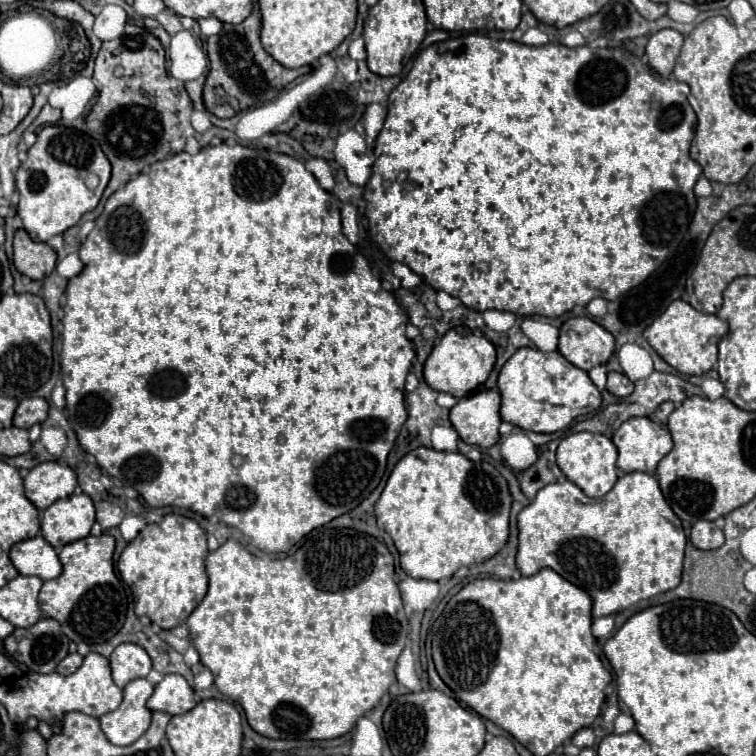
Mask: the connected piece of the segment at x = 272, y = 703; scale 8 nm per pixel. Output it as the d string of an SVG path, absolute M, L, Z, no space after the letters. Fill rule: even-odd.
M328 525L314 529L306 535L302 545L294 555L288 555L284 559L260 559L256 555L250 555L236 539L228 539L224 545L220 545L216 551L212 551L206 557L206 573L208 573L208 593L202 599L202 603L190 613L186 619L190 641L200 653L200 663L208 667L214 675L214 685L218 691L232 701L240 703L250 727L270 739L334 739L340 737L356 725L356 719L362 717L366 711L372 711L382 695L390 689L392 683L396 683L394 667L396 659L402 653L406 645L408 635L408 619L404 613L400 589L394 581L394 557L388 551L384 543L380 543L376 537L360 533L356 529L332 529Z

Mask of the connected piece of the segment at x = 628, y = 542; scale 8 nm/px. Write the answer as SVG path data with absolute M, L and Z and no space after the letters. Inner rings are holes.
M652 473L622 475L616 485L600 499L588 499L574 483L550 483L542 487L534 501L518 513L518 555L516 565L522 575L534 575L548 567L562 575L566 581L584 589L592 597L592 617L614 615L638 601L666 593L680 583L684 561L686 535L680 519L670 511L658 479Z

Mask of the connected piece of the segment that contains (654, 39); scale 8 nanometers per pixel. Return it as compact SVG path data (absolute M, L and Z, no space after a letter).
M662 29L654 35L650 35L648 45L646 45L646 55L648 55L650 67L656 73L660 73L662 77L668 77L678 59L682 41L684 41L684 37L674 29Z

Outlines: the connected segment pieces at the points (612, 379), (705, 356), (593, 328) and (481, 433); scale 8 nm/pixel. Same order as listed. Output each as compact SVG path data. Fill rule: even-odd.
M610 371L608 373L608 385L606 389L616 395L616 397L626 397L634 391L634 383L630 379L626 379L626 375L622 373L616 373L616 371Z
M678 299L668 305L668 309L644 331L646 341L652 349L676 371L686 375L704 375L714 369L718 361L718 343L728 333L728 323L716 315L696 311L690 303Z
M572 317L560 327L558 351L578 369L590 371L614 353L614 337L590 317Z
M482 389L462 397L450 409L450 423L464 443L492 447L500 439L500 393Z

